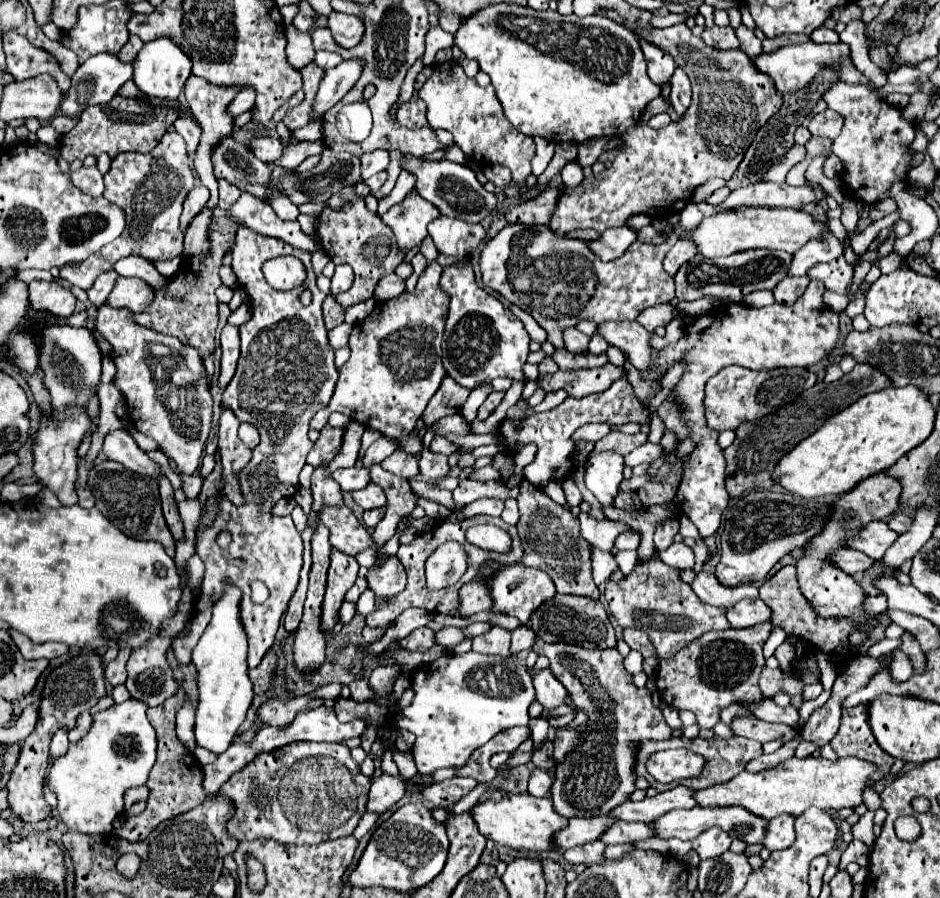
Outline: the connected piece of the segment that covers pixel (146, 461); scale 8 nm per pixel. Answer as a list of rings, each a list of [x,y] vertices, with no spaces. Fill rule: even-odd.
[[[124,429],[106,435],[104,453],[108,459],[122,463],[132,473],[146,475],[152,479],[160,479],[164,475],[162,467],[154,459],[150,459],[144,451],[140,451],[140,447],[136,447],[136,441],[130,439],[128,431]]]

